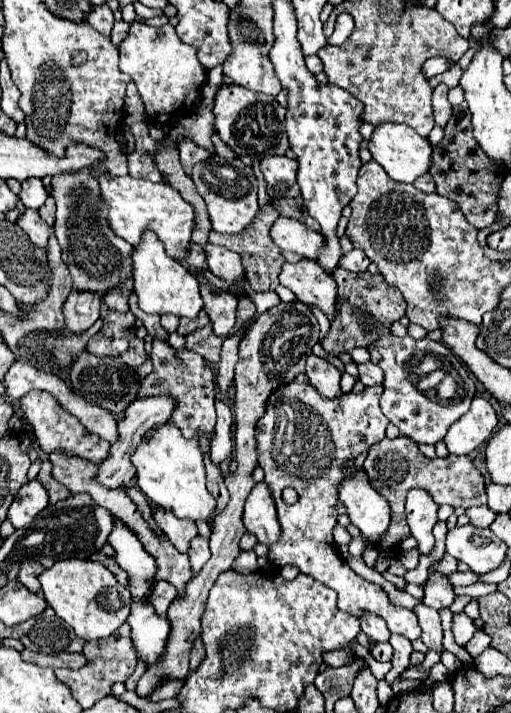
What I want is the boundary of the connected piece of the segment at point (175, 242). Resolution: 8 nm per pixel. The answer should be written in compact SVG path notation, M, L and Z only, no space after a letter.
M101 174L97 178L101 188L101 200L107 204L107 222L109 228L127 240L131 246L135 246L141 240L143 230L153 230L159 240L165 244L167 256L181 260L187 256L187 244L193 230L193 208L177 194L177 190L171 190L165 182L151 182L147 178L131 178L131 176L109 176Z

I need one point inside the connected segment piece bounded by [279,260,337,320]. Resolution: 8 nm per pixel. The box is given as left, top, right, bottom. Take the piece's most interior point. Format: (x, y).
(312, 286)

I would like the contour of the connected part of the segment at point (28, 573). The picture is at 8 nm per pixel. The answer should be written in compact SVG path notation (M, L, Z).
M25 560L21 562L21 570L19 570L19 582L23 586L27 586L31 592L41 592L39 586L39 574L43 572L43 566L37 560Z

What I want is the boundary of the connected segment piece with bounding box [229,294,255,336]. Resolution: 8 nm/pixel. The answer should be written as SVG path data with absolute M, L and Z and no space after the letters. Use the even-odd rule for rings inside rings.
M243 294L241 300L239 300L239 306L237 306L237 324L235 324L235 328L229 332L229 336L231 336L231 334L237 334L241 328L245 328L247 324L251 324L253 318L255 318L255 304L251 302L249 296Z

